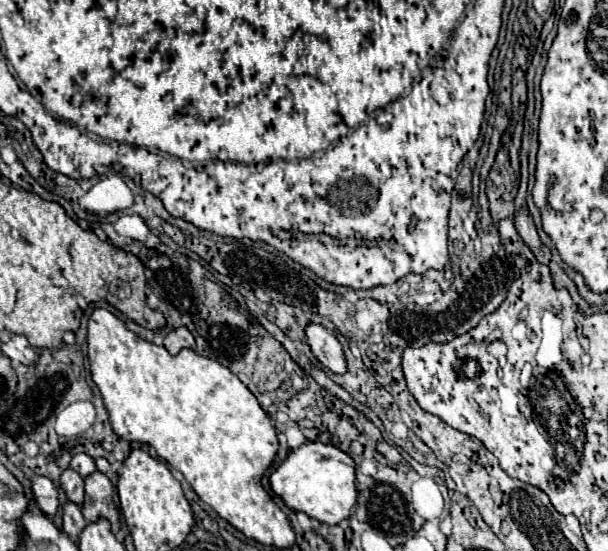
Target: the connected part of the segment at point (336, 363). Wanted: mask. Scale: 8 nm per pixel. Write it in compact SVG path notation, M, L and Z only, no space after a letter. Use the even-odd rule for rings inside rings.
M310 323L306 327L306 341L308 341L312 353L316 355L316 359L326 369L330 369L332 373L346 373L344 353L342 353L338 339L332 335L332 331L328 331L326 327L322 327L318 323Z

